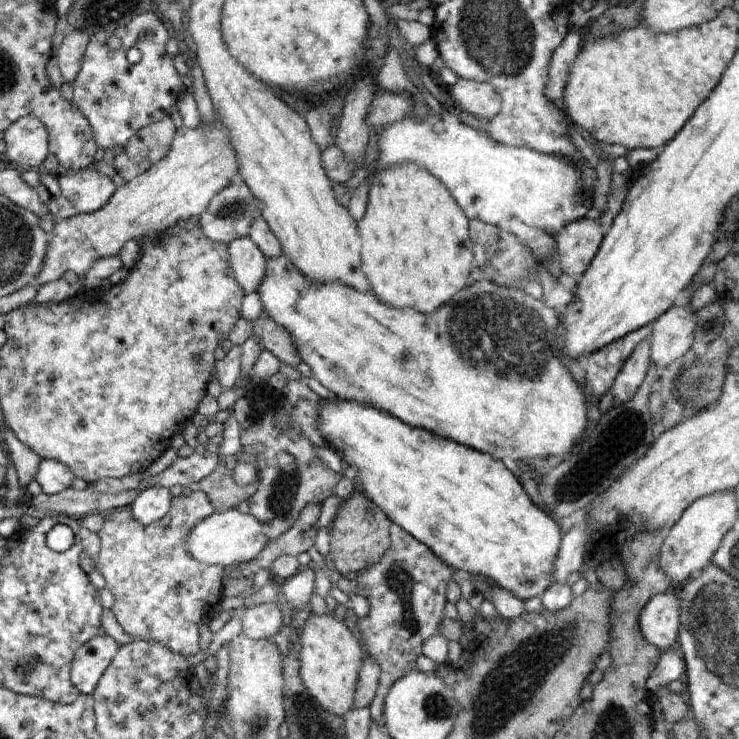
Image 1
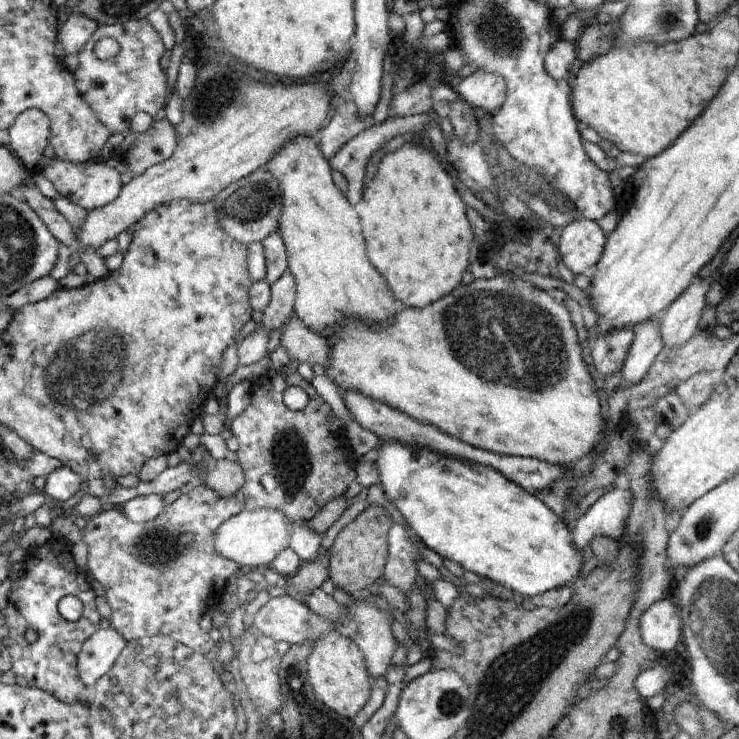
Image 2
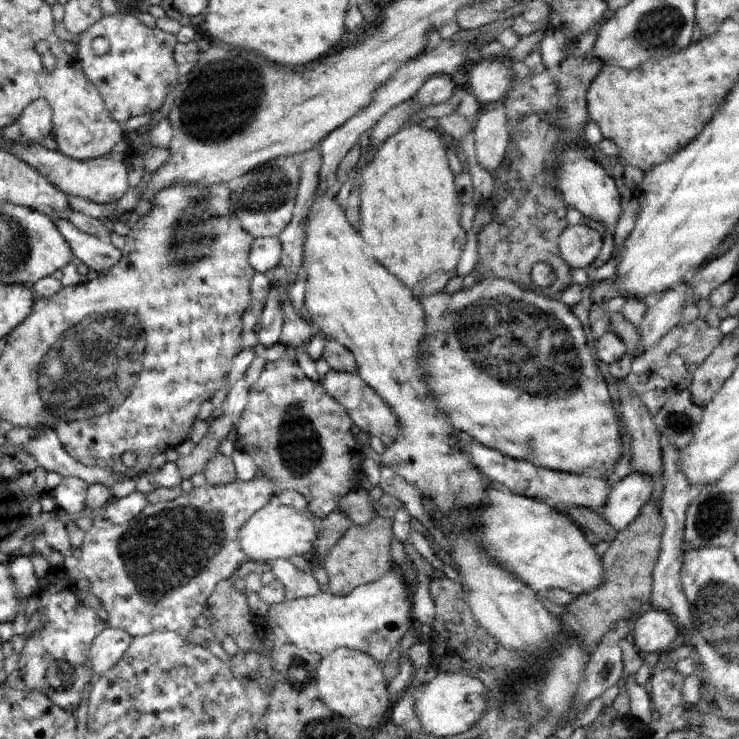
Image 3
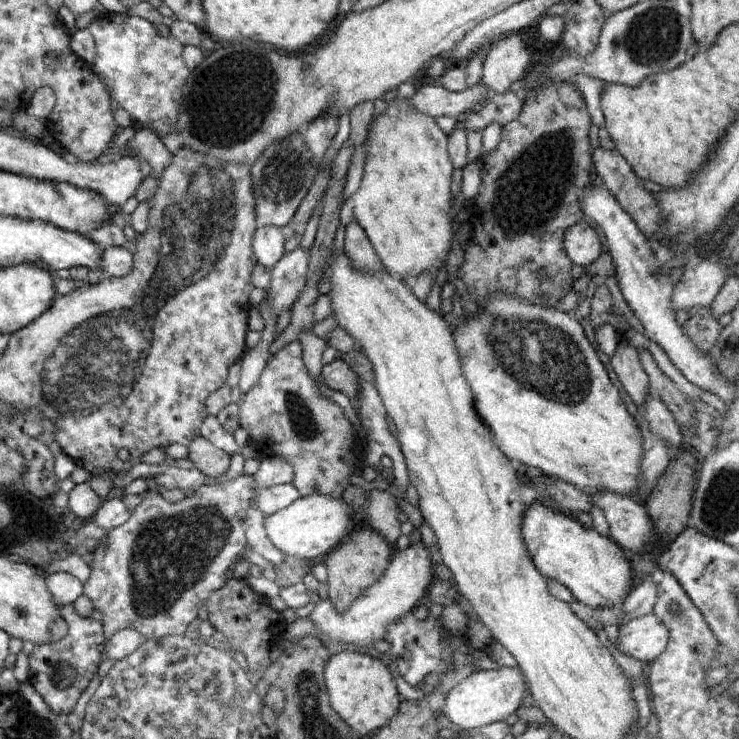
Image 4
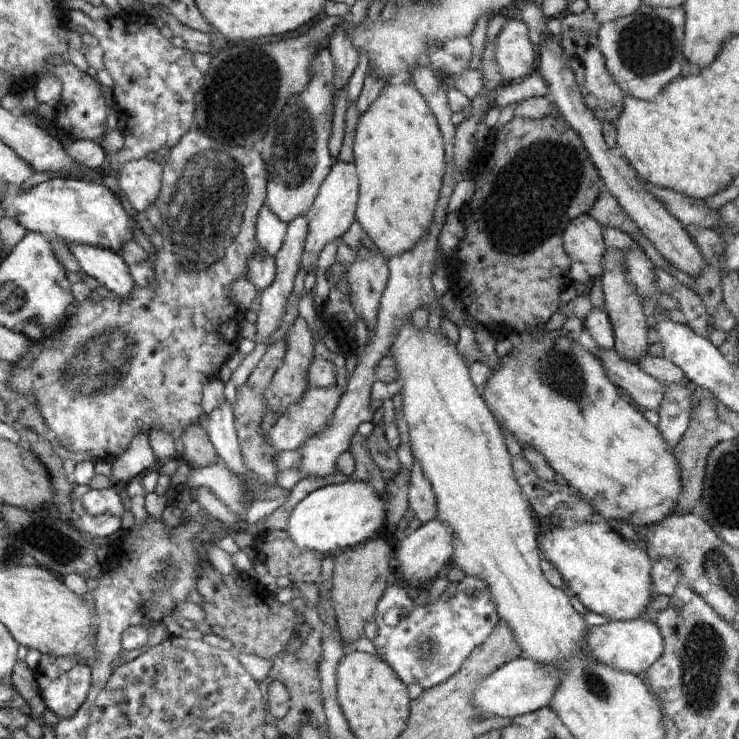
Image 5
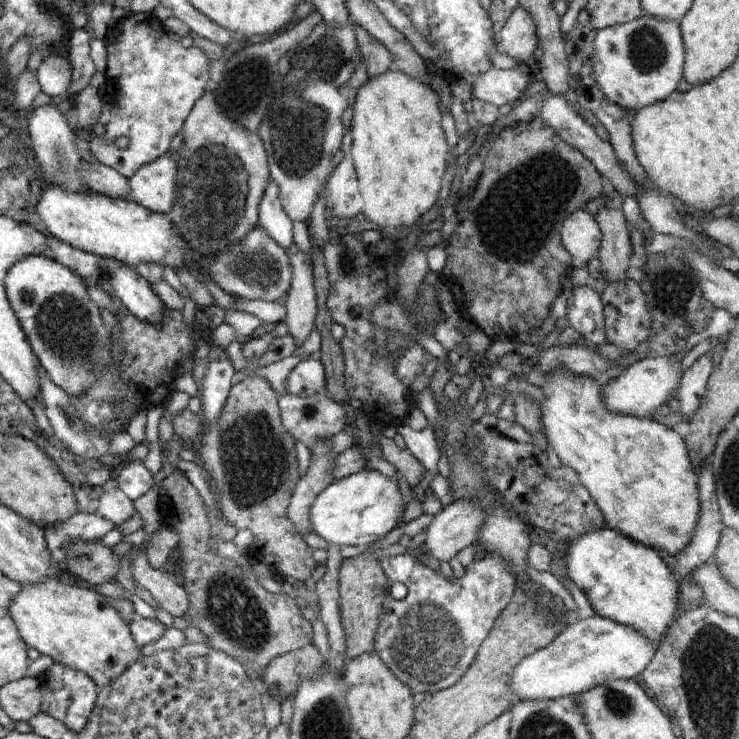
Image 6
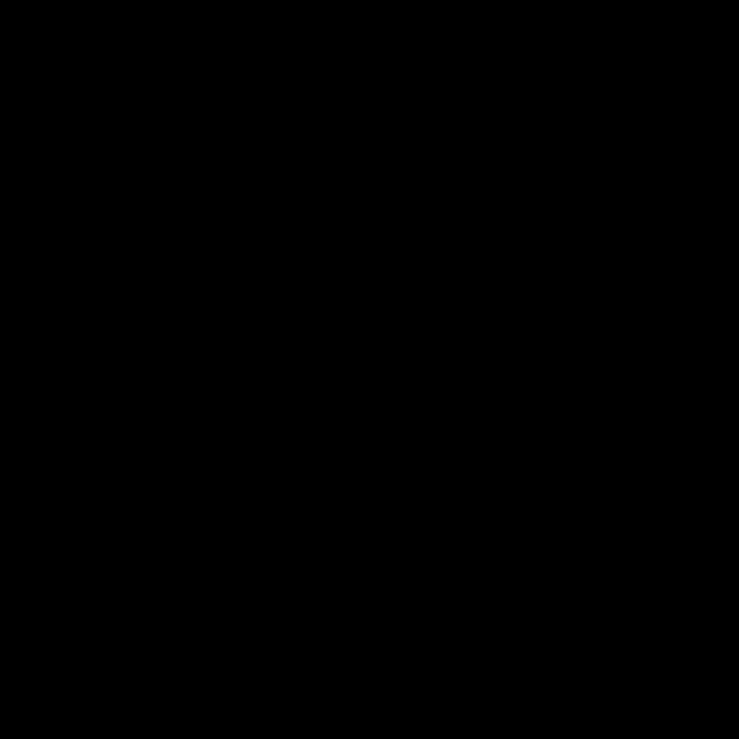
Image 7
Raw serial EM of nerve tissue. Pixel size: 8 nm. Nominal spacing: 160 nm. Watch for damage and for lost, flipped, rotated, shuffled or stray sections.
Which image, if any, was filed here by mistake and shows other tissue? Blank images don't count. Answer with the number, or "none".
none

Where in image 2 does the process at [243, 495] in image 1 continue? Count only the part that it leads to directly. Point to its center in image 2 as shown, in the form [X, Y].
[226, 478]

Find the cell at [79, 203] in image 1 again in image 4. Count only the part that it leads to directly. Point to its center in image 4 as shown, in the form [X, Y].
[6, 150]

